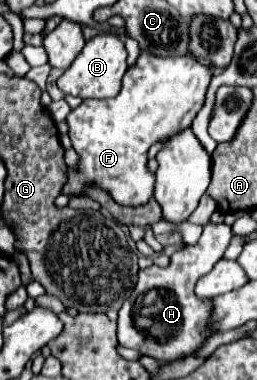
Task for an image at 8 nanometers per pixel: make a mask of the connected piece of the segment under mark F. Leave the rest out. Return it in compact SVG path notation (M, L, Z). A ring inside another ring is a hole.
M141 50L137 62L125 72L121 92L115 98L87 98L67 116L69 138L79 154L79 166L69 170L63 194L79 196L87 184L95 184L123 206L145 204L153 194L155 180L147 170L147 150L165 136L173 136L175 130L191 126L203 108L211 78L211 70L191 56L157 56Z

